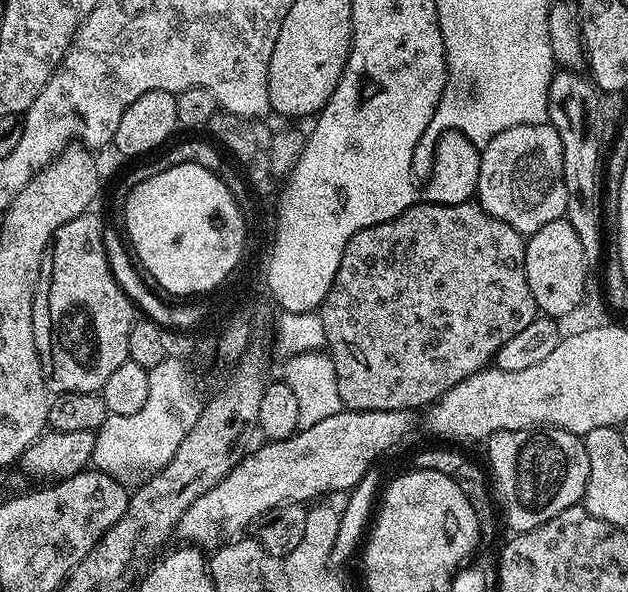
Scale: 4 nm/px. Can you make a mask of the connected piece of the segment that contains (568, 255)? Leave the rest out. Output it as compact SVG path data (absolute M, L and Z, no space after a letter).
M567 220L551 222L546 228L538 228L538 232L527 235L524 267L526 284L530 284L536 309L541 315L561 320L579 308L584 298L584 281L590 278L590 271L586 268L586 252L578 241L578 232L574 232Z

